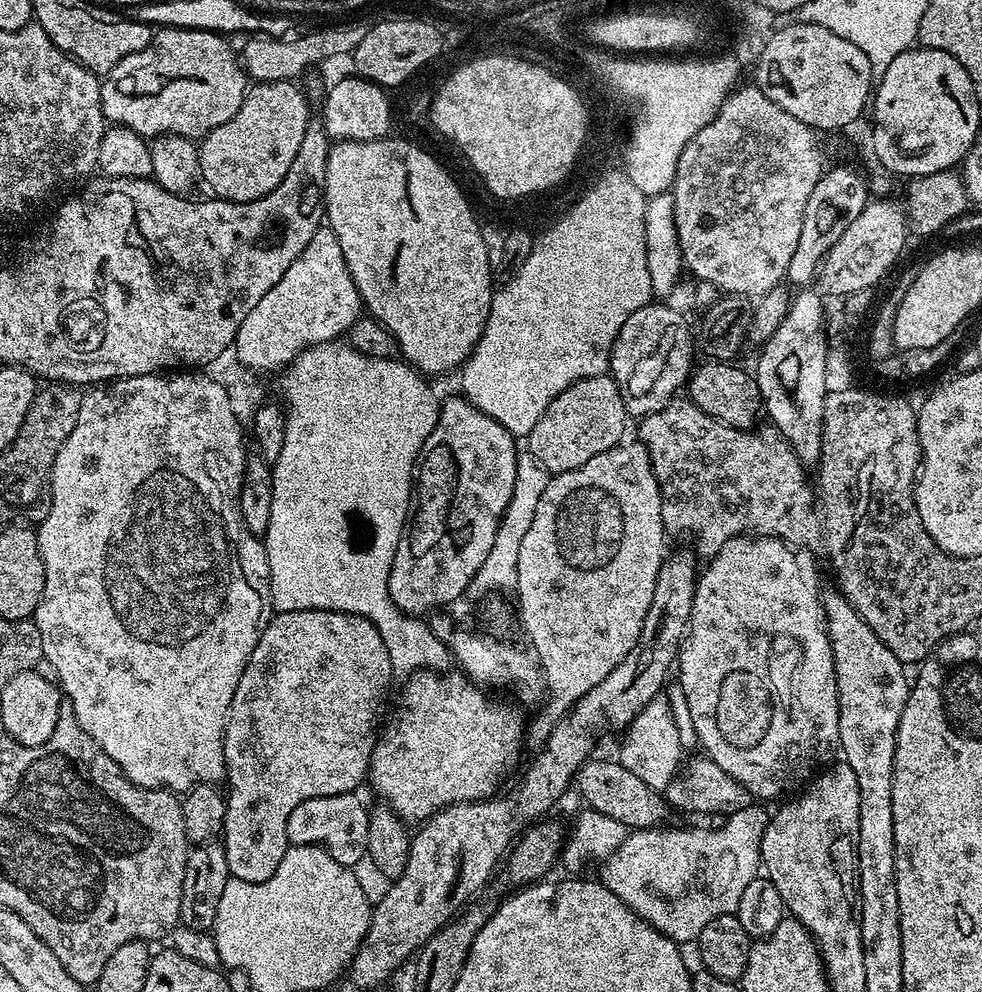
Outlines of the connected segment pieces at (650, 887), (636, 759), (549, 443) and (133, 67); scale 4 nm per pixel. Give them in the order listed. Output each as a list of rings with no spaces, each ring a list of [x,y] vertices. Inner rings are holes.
[[[752,802],[735,813],[730,814],[722,827],[714,828],[705,826],[705,828],[694,828],[692,830],[668,830],[669,828],[648,828],[644,830],[631,831],[627,833],[623,843],[609,856],[603,863],[602,874],[600,874],[601,883],[604,883],[608,890],[616,894],[618,898],[622,898],[622,902],[626,902],[630,906],[633,913],[640,919],[654,926],[660,933],[666,934],[671,940],[679,944],[693,943],[700,936],[702,929],[707,922],[712,921],[718,916],[735,915],[742,898],[742,893],[749,886],[750,882],[757,879],[762,865],[761,856],[761,840],[763,838],[764,827],[769,821],[769,811],[765,811],[763,805]]]
[[[667,695],[654,697],[635,716],[625,731],[624,742],[618,755],[619,763],[641,778],[654,791],[661,793],[673,783],[675,772],[679,771],[684,756],[676,724],[672,716]]]
[[[611,375],[586,378],[566,386],[538,418],[534,430],[526,437],[526,451],[534,454],[550,474],[578,470],[598,454],[608,452],[625,439],[624,423],[630,417]]]
[[[161,27],[153,31],[150,46],[130,58],[122,58],[114,70],[103,77],[100,93],[105,121],[109,125],[129,128],[145,138],[183,136],[185,140],[199,141],[210,130],[230,122],[238,114],[244,93],[250,87],[241,57],[228,45],[227,35],[204,29]]]

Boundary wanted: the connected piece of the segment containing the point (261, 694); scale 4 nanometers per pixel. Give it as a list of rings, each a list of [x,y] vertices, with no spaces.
[[[294,610],[276,612],[265,623],[264,630],[258,638],[258,646],[254,646],[254,654],[250,654],[246,670],[242,670],[238,690],[234,690],[232,709],[228,711],[228,725],[224,728],[224,770],[228,788],[226,787],[226,818],[222,843],[231,879],[251,884],[266,882],[272,877],[274,870],[278,870],[278,862],[282,862],[282,858],[288,852],[290,843],[286,824],[296,807],[307,799],[355,793],[358,789],[356,787],[360,783],[362,785],[365,783],[372,751],[378,739],[376,723],[380,720],[380,707],[384,704],[384,695],[387,694],[392,680],[394,681],[394,673],[390,666],[390,654],[386,654],[386,642],[382,642],[380,630],[366,618],[334,610]]]

